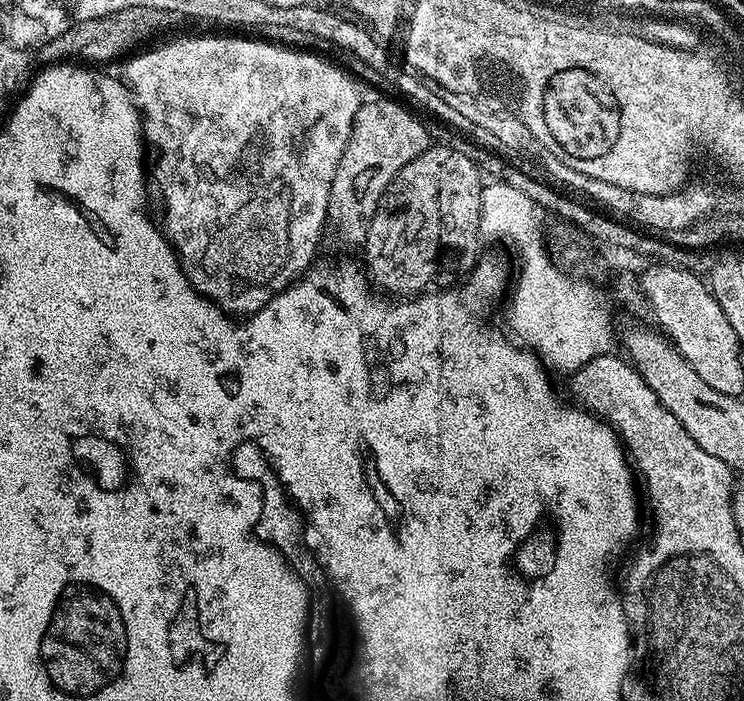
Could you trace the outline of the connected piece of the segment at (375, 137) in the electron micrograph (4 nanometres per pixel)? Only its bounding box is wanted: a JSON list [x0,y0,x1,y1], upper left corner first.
[328,96,432,246]

